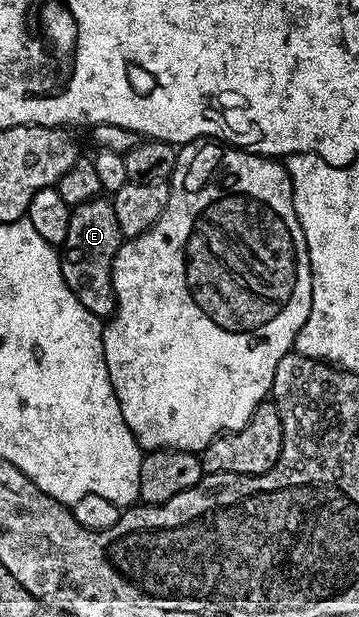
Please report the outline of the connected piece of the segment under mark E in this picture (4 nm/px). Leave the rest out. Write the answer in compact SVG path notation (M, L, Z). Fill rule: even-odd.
M111 199L87 200L71 209L70 230L66 230L66 242L59 253L62 278L66 278L66 286L70 286L74 298L78 298L78 302L82 302L82 306L86 306L86 310L90 310L90 314L101 318L111 317L116 310L116 295L112 285L112 263L118 254L121 243L122 237L118 226L118 218L114 218L114 206Z

